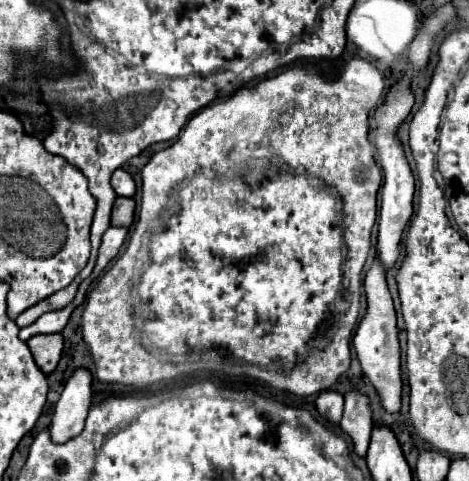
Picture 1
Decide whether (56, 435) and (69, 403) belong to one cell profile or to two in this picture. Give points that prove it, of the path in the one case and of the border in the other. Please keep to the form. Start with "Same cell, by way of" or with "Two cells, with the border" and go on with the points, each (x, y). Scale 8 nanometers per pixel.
Same cell, by way of (64, 419)

